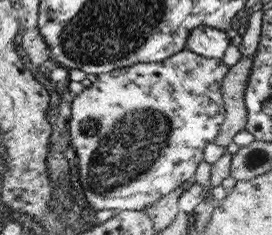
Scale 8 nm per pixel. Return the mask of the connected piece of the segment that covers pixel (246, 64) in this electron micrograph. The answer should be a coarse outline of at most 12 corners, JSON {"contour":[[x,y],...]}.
{"contour":[[252,56],[229,67],[223,97],[227,116],[214,141],[226,147],[248,124],[244,98]]}

